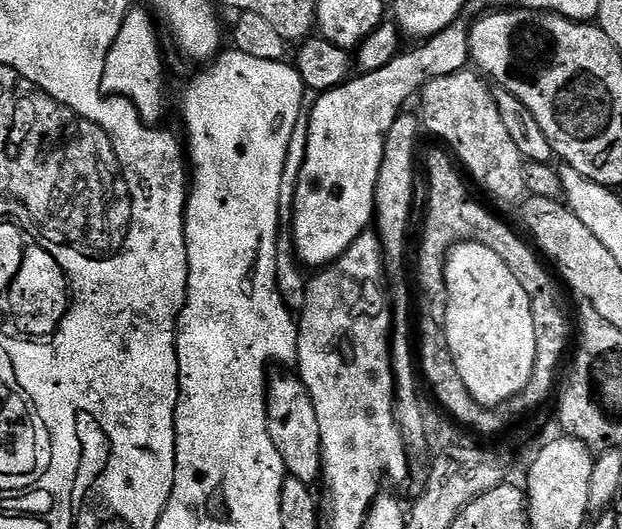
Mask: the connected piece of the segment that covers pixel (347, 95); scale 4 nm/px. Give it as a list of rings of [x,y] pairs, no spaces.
[[[404,50],[395,56],[393,61],[389,61],[389,65],[385,65],[376,71],[369,71],[360,74],[358,77],[352,77],[341,86],[333,88],[332,91],[322,92],[318,96],[319,99],[315,104],[310,104],[309,115],[311,111],[311,120],[306,120],[305,131],[307,127],[307,152],[303,155],[303,164],[299,167],[299,180],[295,183],[295,212],[291,215],[291,227],[295,230],[295,251],[299,254],[299,259],[303,263],[308,263],[311,269],[322,269],[327,264],[332,263],[334,259],[340,259],[349,249],[349,245],[353,245],[353,241],[357,241],[357,237],[361,237],[363,232],[372,226],[375,217],[375,190],[377,189],[377,173],[381,173],[381,157],[385,157],[385,137],[389,133],[389,129],[393,129],[393,121],[397,121],[397,117],[401,113],[401,109],[407,103],[410,95],[418,96],[422,92],[423,87],[427,83],[435,80],[436,72],[426,71],[423,67],[418,67],[415,62],[418,61],[419,55],[415,51]]]

